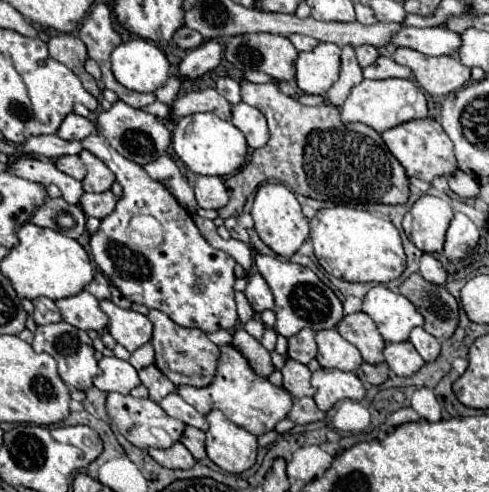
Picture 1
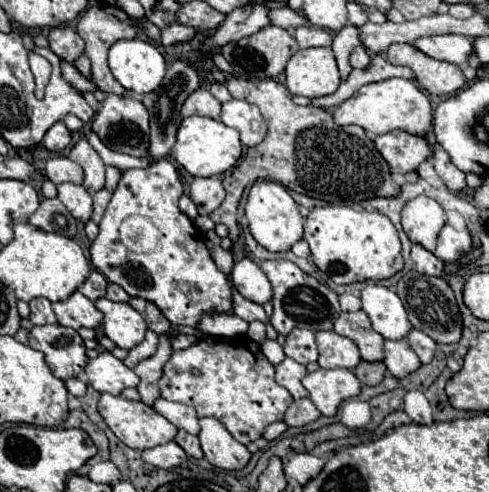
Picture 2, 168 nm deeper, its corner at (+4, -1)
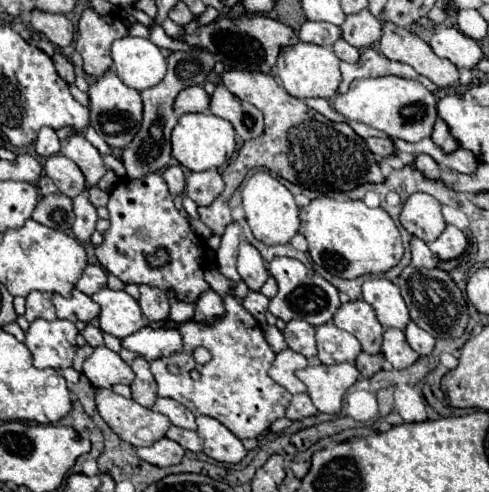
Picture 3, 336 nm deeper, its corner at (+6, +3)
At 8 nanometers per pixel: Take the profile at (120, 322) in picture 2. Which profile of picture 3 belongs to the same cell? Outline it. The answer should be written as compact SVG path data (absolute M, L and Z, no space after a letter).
M102 288L92 296L92 300L102 308L98 316L102 332L108 332L122 340L144 326L144 318L138 302L124 290L116 292L110 288Z

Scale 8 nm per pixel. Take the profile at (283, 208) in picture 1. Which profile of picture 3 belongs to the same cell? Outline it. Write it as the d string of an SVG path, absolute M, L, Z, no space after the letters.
M256 172L242 188L242 204L246 210L248 226L252 228L252 234L256 240L264 244L288 244L292 236L298 232L300 218L298 218L298 206L294 202L294 196L290 190L272 174L268 172Z

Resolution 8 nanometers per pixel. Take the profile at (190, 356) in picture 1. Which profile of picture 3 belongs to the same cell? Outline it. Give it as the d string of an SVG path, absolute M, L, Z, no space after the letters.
M140 286L140 308L142 308L142 314L148 318L148 320L154 320L154 322L160 322L160 320L168 320L170 316L170 304L168 304L168 298L162 290L158 288L152 288L152 286Z

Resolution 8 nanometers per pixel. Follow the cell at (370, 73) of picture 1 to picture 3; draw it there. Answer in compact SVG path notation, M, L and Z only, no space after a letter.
M366 48L356 64L340 62L340 72L342 72L342 82L338 88L340 94L348 92L348 86L352 84L352 80L358 80L358 78L376 78L376 76L394 74L400 78L412 78L418 82L426 82L426 78L420 76L412 66L388 60L384 54L376 52L374 48Z

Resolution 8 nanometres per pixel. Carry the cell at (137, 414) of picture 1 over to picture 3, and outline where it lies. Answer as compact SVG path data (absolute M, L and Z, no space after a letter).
M112 390L96 392L96 408L104 422L132 446L152 446L170 428L170 420L164 414L144 408Z

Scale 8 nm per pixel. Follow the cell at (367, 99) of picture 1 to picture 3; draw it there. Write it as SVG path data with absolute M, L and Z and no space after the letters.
M398 76L364 78L354 80L346 94L338 94L334 110L348 120L356 120L386 132L390 138L402 138L406 142L420 142L432 134L432 126L438 118L436 96L426 90L418 80L406 80Z

